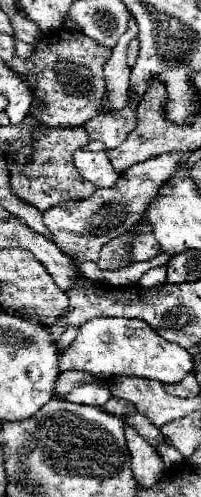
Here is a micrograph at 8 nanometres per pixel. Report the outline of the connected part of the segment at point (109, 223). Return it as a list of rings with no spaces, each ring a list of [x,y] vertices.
[[[167,152],[161,156],[155,156],[151,160],[133,164],[125,174],[119,176],[115,186],[111,188],[97,188],[89,200],[79,202],[65,202],[57,208],[51,208],[43,214],[45,226],[53,232],[55,244],[65,252],[67,256],[75,260],[99,260],[101,248],[115,236],[131,230],[147,212],[149,204],[155,200],[159,190],[165,182],[171,180],[171,176],[177,172],[177,166],[185,152]]]

